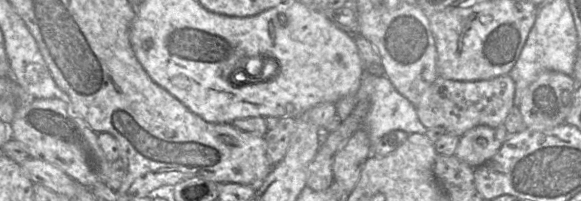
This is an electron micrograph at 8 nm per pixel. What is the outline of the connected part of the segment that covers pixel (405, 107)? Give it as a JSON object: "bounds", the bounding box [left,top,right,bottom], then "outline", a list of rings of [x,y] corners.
{"bounds":[335,73,428,153],"outline":[[[364,73],[358,92],[354,96],[343,97],[335,103],[337,115],[340,116],[342,120],[345,120],[359,100],[367,100],[369,102],[369,109],[363,127],[369,135],[371,153],[380,139],[392,131],[402,130],[408,134],[424,134],[428,130],[420,122],[415,106],[400,94],[385,76],[375,76]]]}

